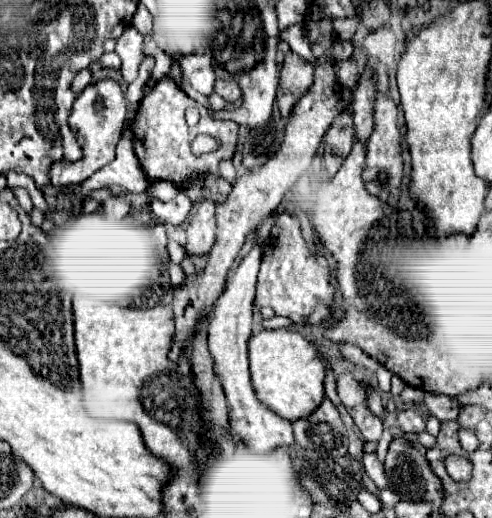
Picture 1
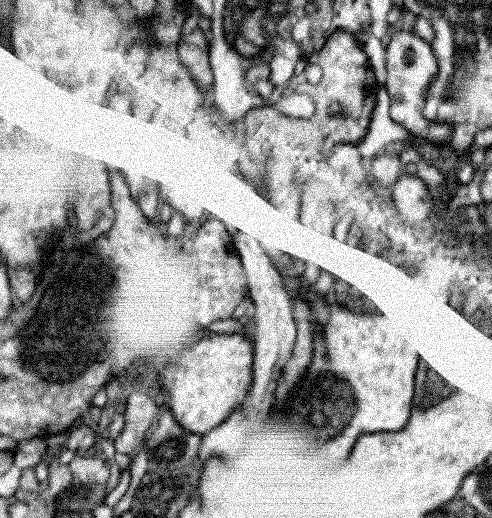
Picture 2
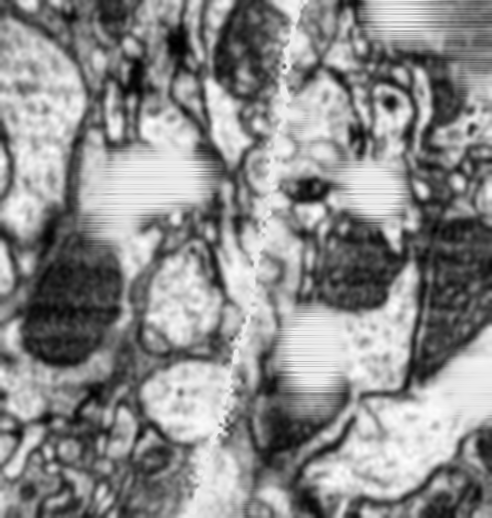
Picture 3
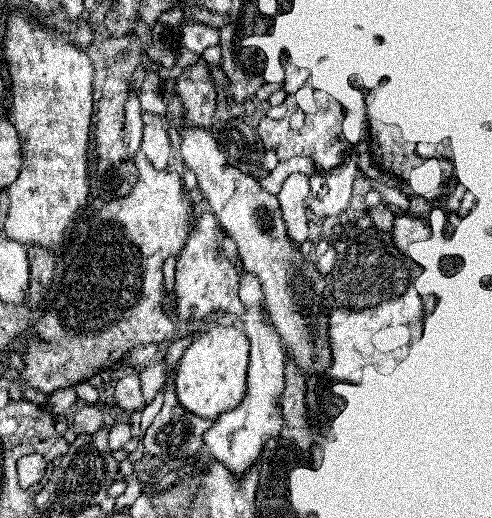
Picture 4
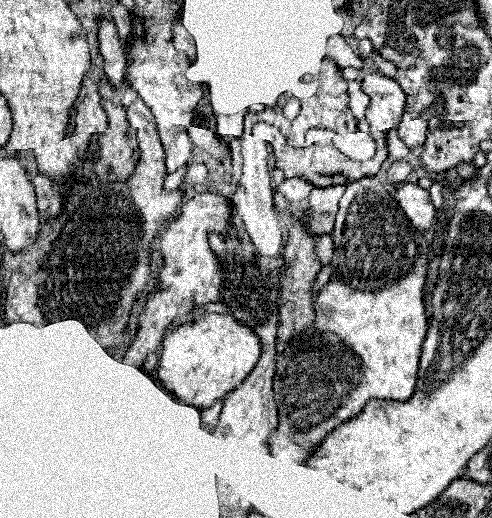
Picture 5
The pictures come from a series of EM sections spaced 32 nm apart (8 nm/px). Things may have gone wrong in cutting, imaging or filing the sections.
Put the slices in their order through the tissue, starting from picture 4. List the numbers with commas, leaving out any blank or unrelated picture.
4, 1, 2, 3, 5

